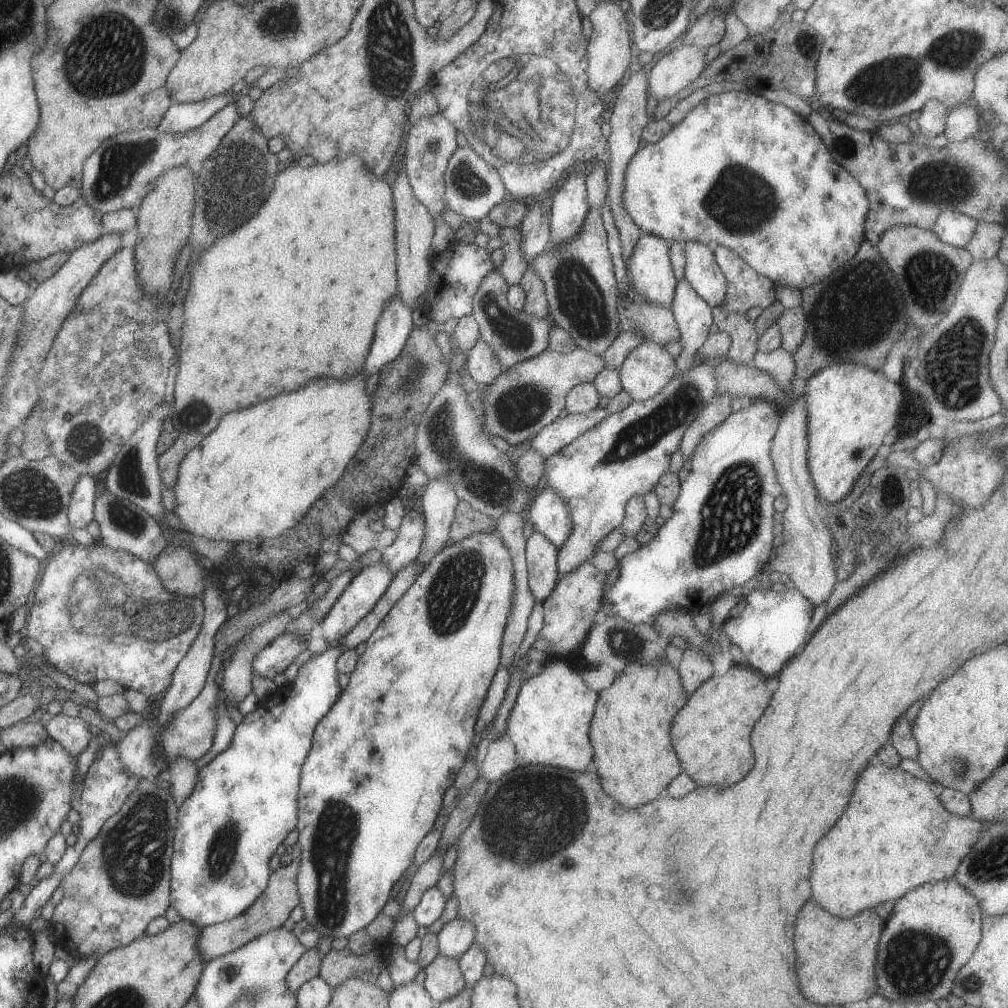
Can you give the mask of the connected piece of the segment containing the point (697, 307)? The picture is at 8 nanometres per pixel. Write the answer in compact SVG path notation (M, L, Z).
M685 279L677 282L675 289L675 298L671 306L676 323L678 324L681 334L682 354L675 359L677 372L686 372L694 366L694 362L698 359L700 348L710 336L710 327L714 324L714 316L712 315L712 307L710 307L694 290L689 286Z

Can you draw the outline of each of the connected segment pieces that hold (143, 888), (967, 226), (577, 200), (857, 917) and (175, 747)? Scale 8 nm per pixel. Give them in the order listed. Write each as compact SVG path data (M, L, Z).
M152 778L140 780L120 810L106 820L98 836L84 848L74 868L62 878L60 886L64 898L55 906L49 923L54 929L55 944L68 950L77 961L89 956L100 958L146 935L148 924L154 918L162 917L171 906L170 864L178 816L179 807L167 789L157 787Z
M944 211L932 230L949 245L964 248L976 234L979 222L968 215Z
M585 173L571 174L554 196L550 212L552 246L560 246L582 230L591 208L587 200L584 176Z
M806 902L796 920L796 952L798 952L798 976L802 994L816 1004L848 1004L862 998L864 1000L870 998L876 992L874 966L882 928L884 922L876 914L876 910L860 911L848 920L840 920L830 912L826 912L818 902Z
M223 653L215 654L210 672L204 686L199 695L178 714L174 714L170 726L166 730L160 729L160 744L167 759L188 758L195 762L211 751L216 733L216 704L218 704L218 692L221 692L217 685L216 677L219 677L222 668Z

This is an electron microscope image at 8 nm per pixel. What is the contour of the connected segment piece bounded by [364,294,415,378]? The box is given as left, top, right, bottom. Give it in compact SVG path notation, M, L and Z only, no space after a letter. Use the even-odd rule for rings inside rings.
M398 294L388 302L386 310L376 322L373 343L364 364L367 378L383 369L388 362L395 360L403 352L415 328L412 314L413 310L402 304L402 298Z

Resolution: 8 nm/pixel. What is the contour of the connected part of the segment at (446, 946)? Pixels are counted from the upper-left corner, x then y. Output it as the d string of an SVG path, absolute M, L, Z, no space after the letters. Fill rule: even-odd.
M458 916L447 922L437 935L438 955L458 959L475 943L476 929L472 921Z

